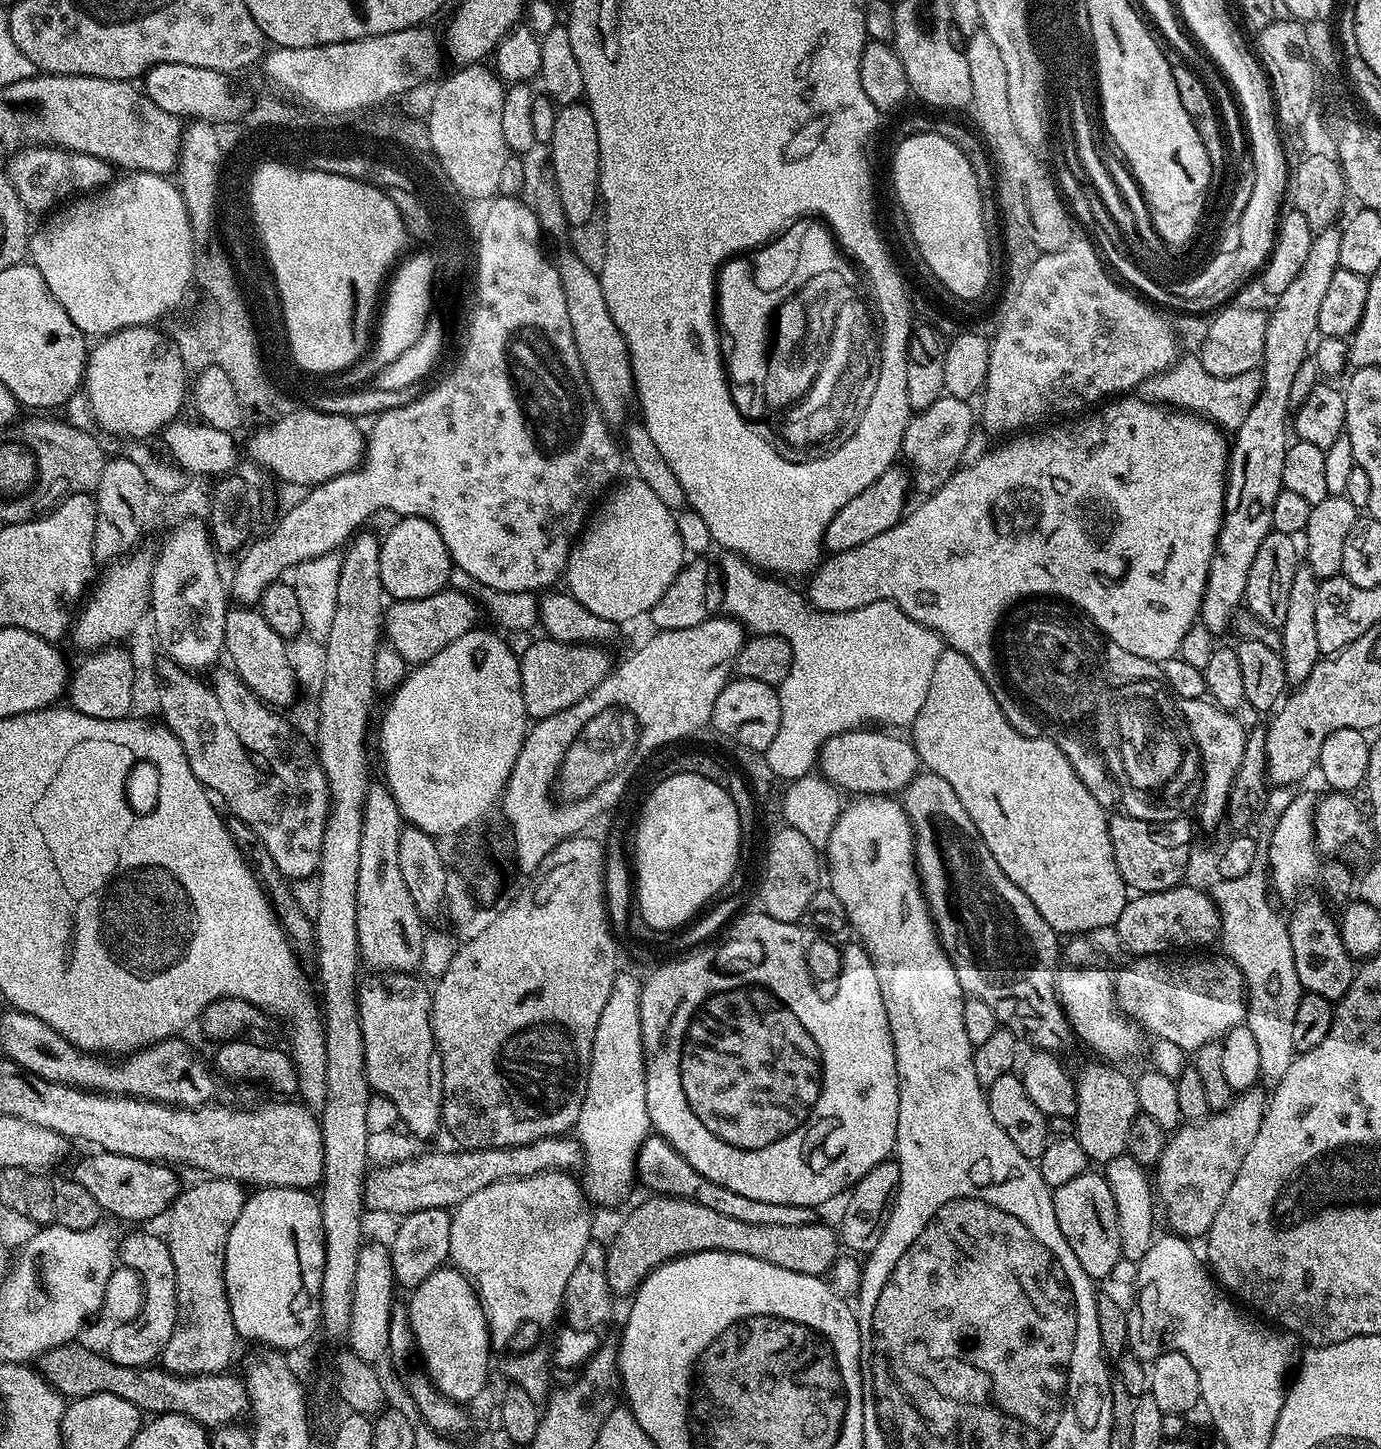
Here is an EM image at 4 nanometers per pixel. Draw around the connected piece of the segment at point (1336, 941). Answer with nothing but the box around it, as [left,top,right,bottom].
[1286,896,1357,1001]

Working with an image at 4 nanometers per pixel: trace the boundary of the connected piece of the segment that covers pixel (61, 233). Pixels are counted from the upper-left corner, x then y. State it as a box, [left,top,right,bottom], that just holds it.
[28,172,198,338]

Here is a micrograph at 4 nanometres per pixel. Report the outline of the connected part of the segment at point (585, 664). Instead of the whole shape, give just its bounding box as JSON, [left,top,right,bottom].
[518,638,610,721]

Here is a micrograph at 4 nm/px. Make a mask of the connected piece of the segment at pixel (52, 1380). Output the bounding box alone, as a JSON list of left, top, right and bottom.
[38,1342,249,1430]

